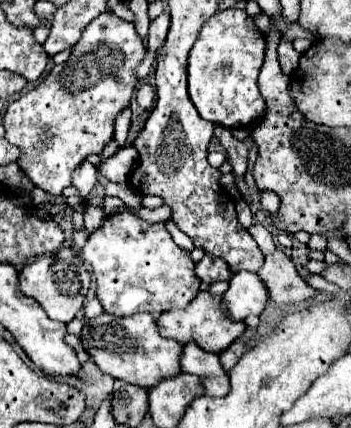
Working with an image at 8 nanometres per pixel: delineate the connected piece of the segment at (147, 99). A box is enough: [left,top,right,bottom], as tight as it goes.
[135,82,155,110]

